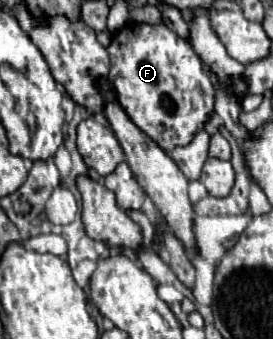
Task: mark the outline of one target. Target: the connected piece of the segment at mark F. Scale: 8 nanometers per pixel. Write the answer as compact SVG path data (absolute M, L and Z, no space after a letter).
M126 24L126 28L118 30L112 36L108 46L110 54L110 74L108 82L116 92L118 104L128 114L128 118L162 150L170 152L176 146L186 146L194 140L194 136L204 130L204 124L214 114L214 86L210 76L202 72L202 62L194 54L192 46L182 40L176 32L166 28L164 24Z

